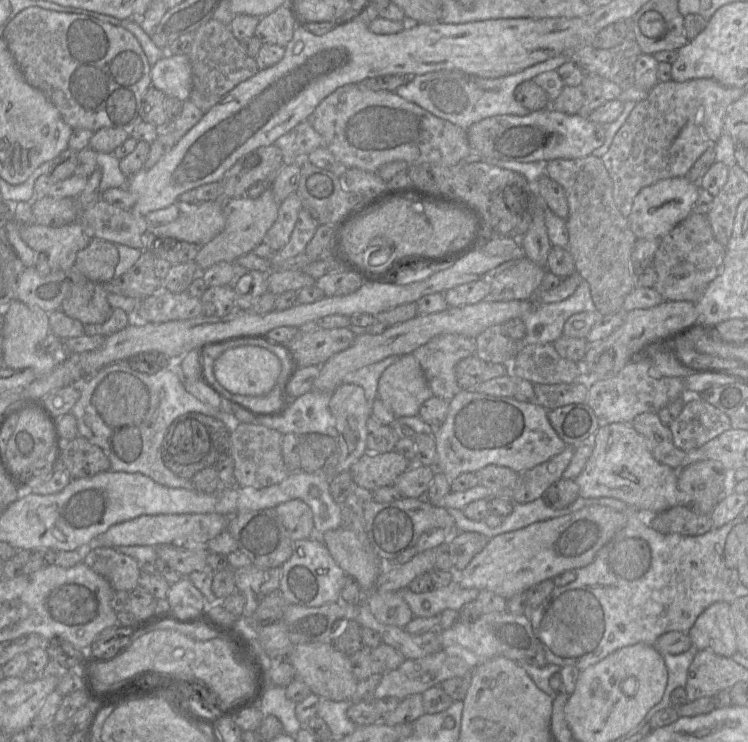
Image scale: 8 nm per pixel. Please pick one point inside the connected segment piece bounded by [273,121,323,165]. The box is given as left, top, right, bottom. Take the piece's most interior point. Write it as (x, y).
(303, 139)

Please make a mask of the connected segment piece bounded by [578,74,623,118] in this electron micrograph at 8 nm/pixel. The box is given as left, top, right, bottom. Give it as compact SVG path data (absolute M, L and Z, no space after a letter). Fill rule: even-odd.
M585 74L581 86L585 102L578 114L588 118L601 105L618 99L623 91L623 86L596 74Z

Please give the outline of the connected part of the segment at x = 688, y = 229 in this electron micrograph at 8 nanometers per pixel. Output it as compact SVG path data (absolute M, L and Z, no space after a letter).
M692 212L684 221L659 239L652 267L657 274L654 289L665 301L691 301L696 303L709 283L718 275L725 246L714 236L708 217Z

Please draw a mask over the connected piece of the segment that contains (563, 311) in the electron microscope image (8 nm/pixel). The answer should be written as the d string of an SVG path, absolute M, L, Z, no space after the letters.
M582 280L575 292L565 300L554 303L536 302L530 311L521 316L526 335L518 342L518 351L537 343L552 343L563 335L564 323L579 312L595 312L589 284Z

